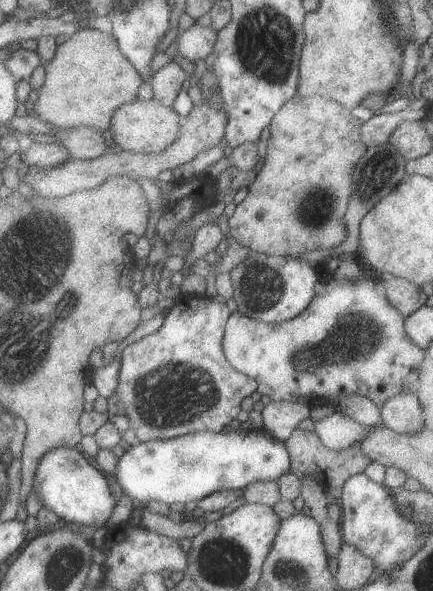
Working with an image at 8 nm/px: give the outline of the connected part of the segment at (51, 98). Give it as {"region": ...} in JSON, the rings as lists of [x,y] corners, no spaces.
{"region":[[[82,28],[64,42],[56,59],[46,66],[47,79],[35,97],[34,112],[59,128],[90,126],[111,134],[118,107],[134,103],[144,85],[143,73],[122,51],[114,33]]]}

